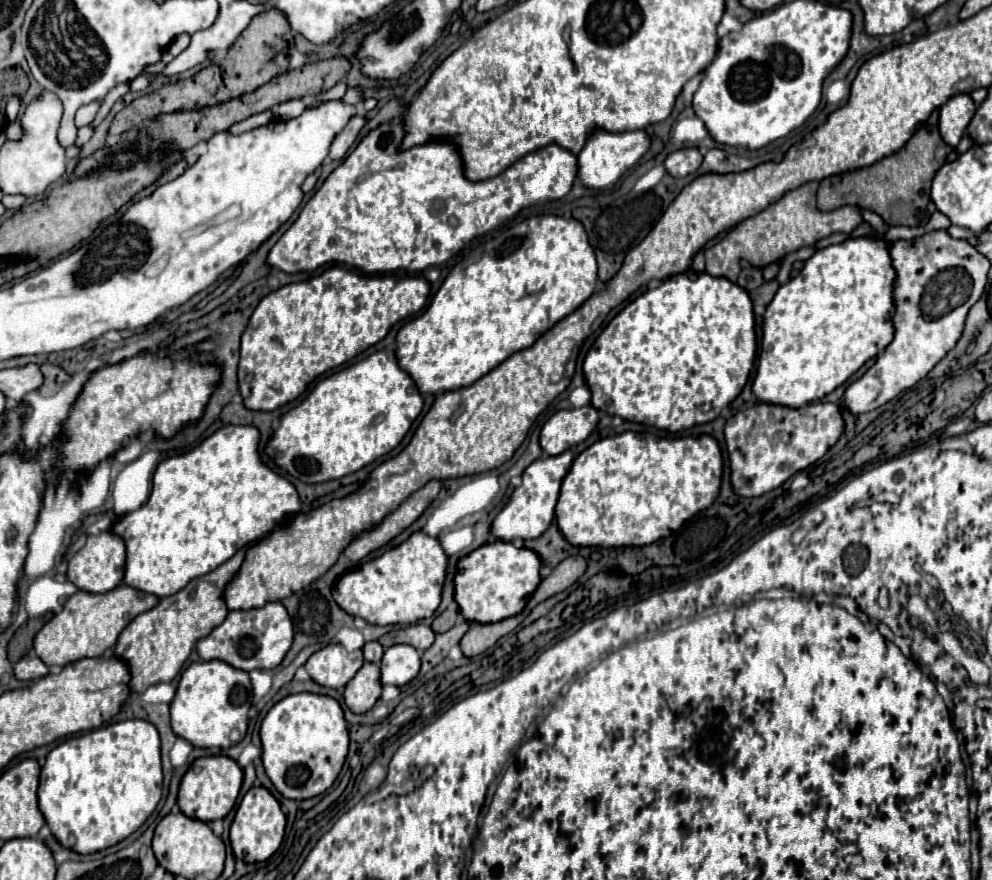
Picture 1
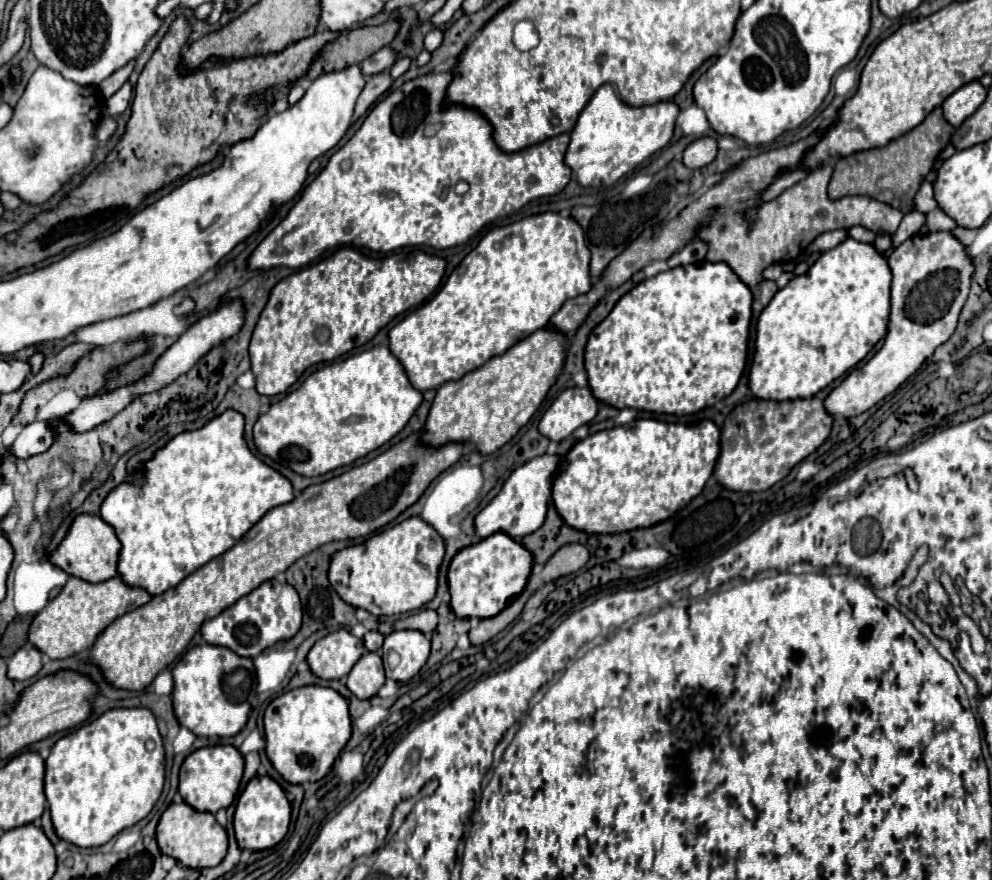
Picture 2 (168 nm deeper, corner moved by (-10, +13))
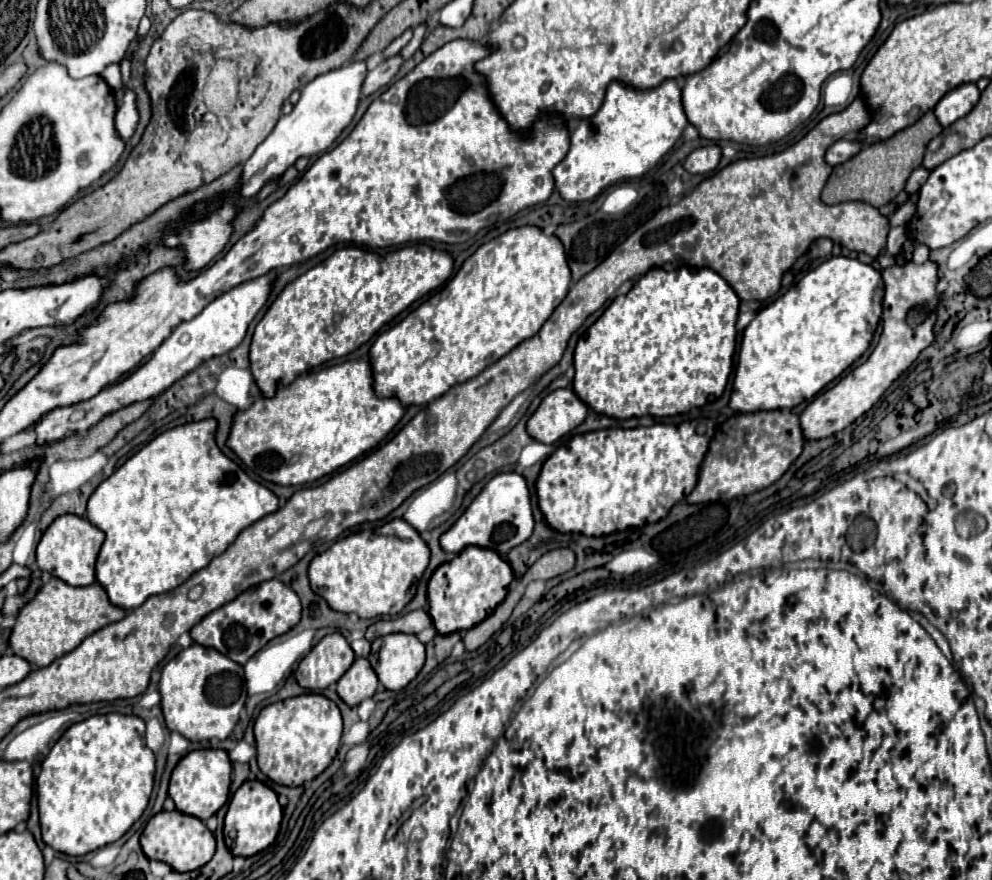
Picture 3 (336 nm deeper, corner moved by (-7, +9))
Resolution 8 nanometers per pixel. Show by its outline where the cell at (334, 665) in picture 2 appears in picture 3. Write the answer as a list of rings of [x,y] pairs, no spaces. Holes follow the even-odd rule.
[[[327,634],[297,666],[295,678],[307,690],[323,690],[335,684],[353,664],[355,652],[339,634]]]

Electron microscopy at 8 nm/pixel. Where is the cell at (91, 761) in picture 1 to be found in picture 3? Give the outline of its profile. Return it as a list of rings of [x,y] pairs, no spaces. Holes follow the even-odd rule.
[[[105,714],[73,724],[51,748],[37,776],[37,802],[43,842],[57,852],[83,856],[119,840],[145,812],[155,782],[155,754],[145,746],[145,720],[139,716]]]

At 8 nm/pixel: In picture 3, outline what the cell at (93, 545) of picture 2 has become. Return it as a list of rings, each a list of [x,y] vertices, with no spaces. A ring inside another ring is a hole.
[[[65,514],[59,516],[43,534],[39,546],[37,546],[37,566],[43,572],[49,572],[55,578],[61,578],[69,586],[89,586],[97,580],[95,576],[95,562],[99,556],[99,550],[103,546],[105,534],[93,526],[87,518]]]

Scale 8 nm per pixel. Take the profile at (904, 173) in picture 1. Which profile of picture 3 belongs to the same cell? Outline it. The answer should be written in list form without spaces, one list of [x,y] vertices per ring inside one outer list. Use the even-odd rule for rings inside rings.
[[[929,110],[913,126],[897,132],[889,140],[863,146],[851,160],[833,168],[833,174],[829,176],[829,180],[823,188],[821,200],[825,204],[839,204],[839,202],[847,202],[847,200],[863,200],[863,202],[867,202],[875,208],[881,208],[883,204],[895,200],[897,194],[905,188],[911,172],[921,166],[929,140],[939,136],[941,132],[943,132],[943,126],[937,122],[933,110]]]

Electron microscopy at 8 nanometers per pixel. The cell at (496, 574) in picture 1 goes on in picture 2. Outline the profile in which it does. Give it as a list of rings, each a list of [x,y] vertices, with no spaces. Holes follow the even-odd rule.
[[[496,532],[474,546],[460,550],[448,568],[448,590],[450,590],[450,610],[458,618],[492,618],[506,604],[518,596],[530,576],[532,568],[530,552],[522,544],[510,540],[510,536]]]

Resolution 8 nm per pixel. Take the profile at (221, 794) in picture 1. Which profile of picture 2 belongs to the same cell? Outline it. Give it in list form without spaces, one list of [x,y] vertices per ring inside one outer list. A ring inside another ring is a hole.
[[[210,746],[194,750],[186,756],[180,768],[180,788],[184,802],[198,812],[216,814],[220,808],[228,808],[234,802],[234,796],[240,786],[244,772],[244,758],[234,746]]]

